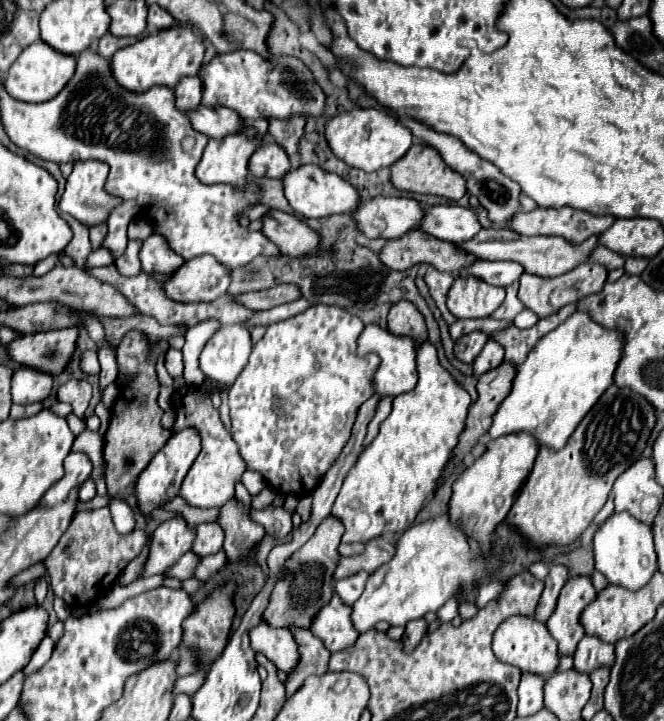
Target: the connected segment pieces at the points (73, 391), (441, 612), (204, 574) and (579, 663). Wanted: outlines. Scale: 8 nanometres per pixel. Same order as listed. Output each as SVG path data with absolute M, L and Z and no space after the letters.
M69 380L57 390L57 400L69 402L73 406L73 414L83 418L83 412L91 400L91 384L87 380Z
M449 600L449 602L445 602L439 610L437 610L437 616L439 616L439 620L441 622L451 622L459 612L457 612L457 600Z
M217 552L217 554L205 556L205 558L197 564L193 578L201 580L201 582L205 582L211 574L215 574L219 568L223 568L223 566L225 566L225 562L227 562L227 560L225 560L225 552Z
M585 636L575 650L575 664L573 668L579 674L591 674L597 668L611 668L615 662L615 646L605 644L601 640L593 640L593 636Z

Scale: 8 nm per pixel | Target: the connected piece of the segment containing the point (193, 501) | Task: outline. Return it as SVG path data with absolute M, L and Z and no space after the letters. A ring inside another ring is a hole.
M181 386L175 392L175 408L177 408L177 420L175 430L181 430L185 426L193 426L201 434L201 454L193 462L191 470L187 472L179 496L195 508L219 508L229 500L229 496L235 496L235 482L241 480L241 472L245 472L245 464L237 452L237 444L233 442L231 434L225 430L219 410L213 408L209 398L203 398L195 386Z

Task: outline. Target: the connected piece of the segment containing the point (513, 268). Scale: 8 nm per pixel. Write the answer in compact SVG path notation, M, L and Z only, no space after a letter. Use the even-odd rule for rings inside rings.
M473 262L471 266L467 266L465 270L459 270L461 278L481 278L487 284L495 284L501 288L507 288L509 284L513 284L515 280L519 280L521 276L521 266L519 264L509 264L509 262Z

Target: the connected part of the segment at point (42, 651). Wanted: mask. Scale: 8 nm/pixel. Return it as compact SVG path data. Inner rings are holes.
M45 636L45 638L43 638L43 642L39 644L39 648L33 652L31 662L23 668L25 676L29 676L29 674L37 672L37 670L39 670L39 668L49 660L49 656L51 656L51 652L53 652L53 648L55 648L55 644L51 642L51 638L49 638L49 636Z

